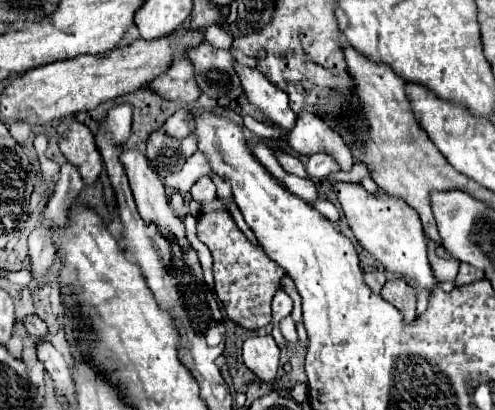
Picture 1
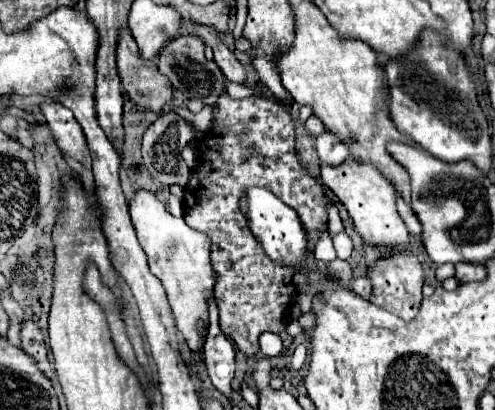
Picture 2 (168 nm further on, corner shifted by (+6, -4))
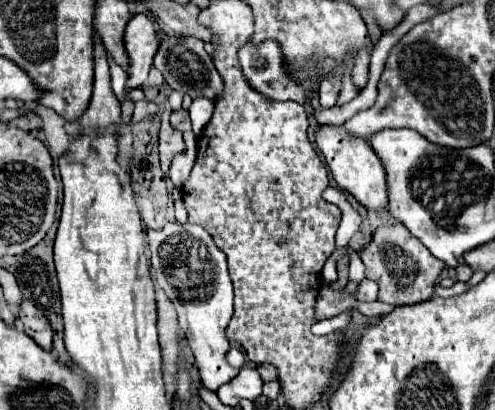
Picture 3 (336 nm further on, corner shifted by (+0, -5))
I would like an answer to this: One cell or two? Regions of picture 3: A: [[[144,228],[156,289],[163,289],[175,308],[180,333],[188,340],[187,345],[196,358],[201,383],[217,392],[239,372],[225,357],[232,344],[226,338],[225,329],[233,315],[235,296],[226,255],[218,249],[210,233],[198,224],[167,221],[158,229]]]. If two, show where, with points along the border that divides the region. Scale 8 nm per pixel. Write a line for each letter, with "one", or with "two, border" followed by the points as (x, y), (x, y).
A: one

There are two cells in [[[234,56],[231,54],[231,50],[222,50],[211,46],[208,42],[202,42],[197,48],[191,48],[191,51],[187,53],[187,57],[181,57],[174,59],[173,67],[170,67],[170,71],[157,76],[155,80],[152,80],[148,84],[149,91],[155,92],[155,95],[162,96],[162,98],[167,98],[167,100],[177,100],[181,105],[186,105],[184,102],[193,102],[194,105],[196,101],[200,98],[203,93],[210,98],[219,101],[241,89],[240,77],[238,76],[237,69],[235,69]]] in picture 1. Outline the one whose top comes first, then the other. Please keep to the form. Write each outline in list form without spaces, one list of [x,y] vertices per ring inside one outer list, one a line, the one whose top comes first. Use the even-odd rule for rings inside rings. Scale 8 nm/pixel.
[[[202,42],[197,48],[187,53],[194,64],[195,77],[202,93],[219,101],[241,89],[240,77],[235,69],[231,50],[222,50]]]
[[[188,57],[174,59],[170,71],[157,76],[147,88],[162,98],[177,100],[181,105],[186,105],[184,102],[193,102],[190,105],[196,104],[202,94],[195,77],[194,64]]]

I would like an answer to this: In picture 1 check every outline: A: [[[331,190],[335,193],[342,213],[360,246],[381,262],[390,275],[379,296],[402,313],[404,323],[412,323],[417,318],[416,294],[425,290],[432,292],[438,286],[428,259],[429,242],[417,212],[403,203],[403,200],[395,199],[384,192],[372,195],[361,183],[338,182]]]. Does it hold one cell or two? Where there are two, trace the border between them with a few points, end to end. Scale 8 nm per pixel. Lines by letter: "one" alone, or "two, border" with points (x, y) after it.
A: two, border (390, 276), (400, 276), (416, 293)

